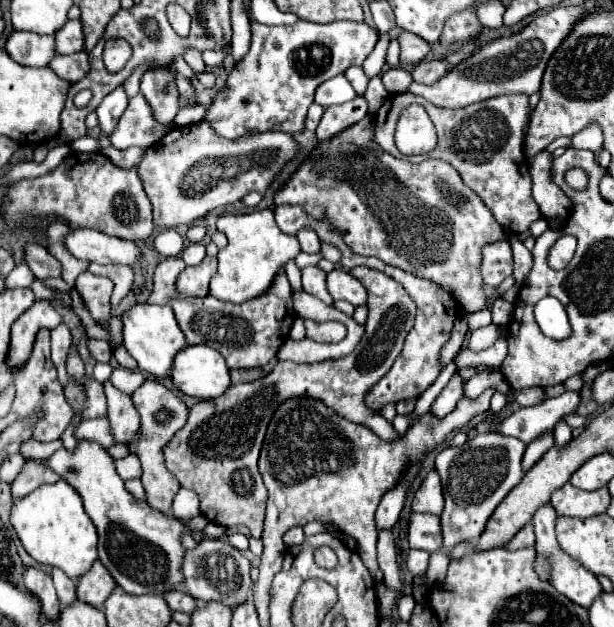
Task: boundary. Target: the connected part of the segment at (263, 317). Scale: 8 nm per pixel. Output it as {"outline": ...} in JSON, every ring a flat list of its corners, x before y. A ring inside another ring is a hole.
{"outline":[[165,258,157,264,153,275,153,292,149,296,149,304,171,304,175,318,187,338,187,344,207,344,219,350,227,362,227,368,263,368,271,358,275,358,277,350,289,336,291,324,297,318,293,308,293,290,285,274,275,278,275,286,271,286,271,294,263,298,255,298,245,304,229,304,221,302,213,296,205,298,189,298,181,296,175,290,175,278,185,268,185,262,175,258]]}

